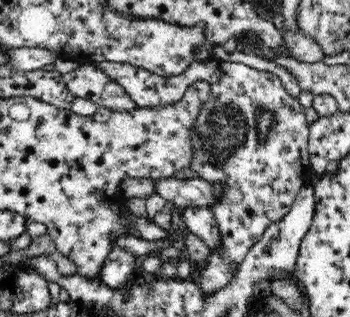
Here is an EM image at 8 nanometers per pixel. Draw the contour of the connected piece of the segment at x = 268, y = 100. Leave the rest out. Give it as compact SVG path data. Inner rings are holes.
M211 57L207 63L193 62L181 75L161 77L128 63L92 62L99 71L102 71L111 81L124 89L131 100L139 107L163 107L163 105L175 105L184 99L191 82L197 80L209 82L211 86L211 98L201 110L191 142L195 144L195 159L189 165L197 172L201 179L207 182L223 182L223 195L219 195L219 201L211 205L219 228L221 241L216 248L210 250L209 257L201 263L199 276L195 280L202 295L215 295L223 287L227 287L238 271L238 265L243 261L247 252L255 243L258 243L269 223L281 219L291 209L299 191L305 187L313 174L308 150L308 137L310 124L305 116L305 108L298 99L289 95L281 80L277 76L267 72L255 70L240 62L229 62ZM267 109L277 114L277 125L271 129L267 137L258 137L254 111Z

